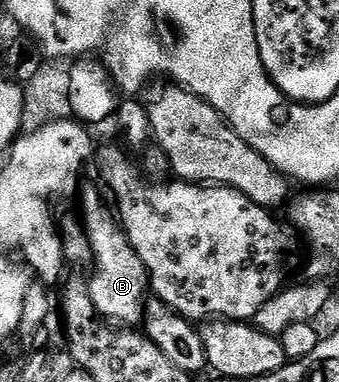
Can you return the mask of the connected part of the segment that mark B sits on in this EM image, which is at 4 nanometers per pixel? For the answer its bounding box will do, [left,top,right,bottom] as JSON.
[78,187,150,329]

